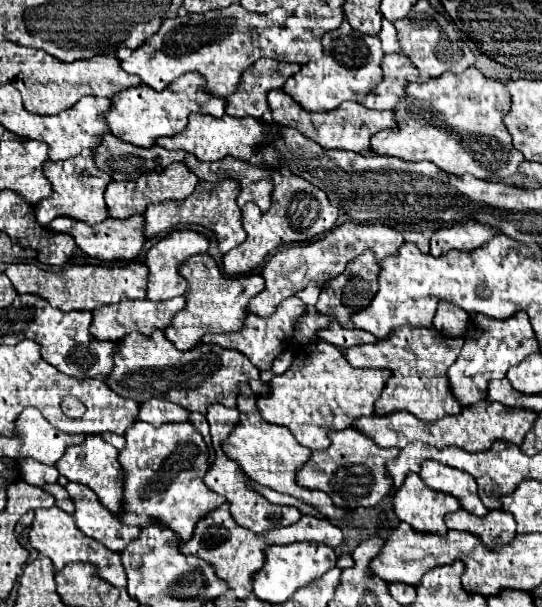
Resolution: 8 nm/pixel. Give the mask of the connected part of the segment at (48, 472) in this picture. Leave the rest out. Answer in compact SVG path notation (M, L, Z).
M20 458L18 462L24 470L20 470L20 478L32 486L44 486L58 480L58 470L54 466L44 466L40 462L32 462L32 458Z

